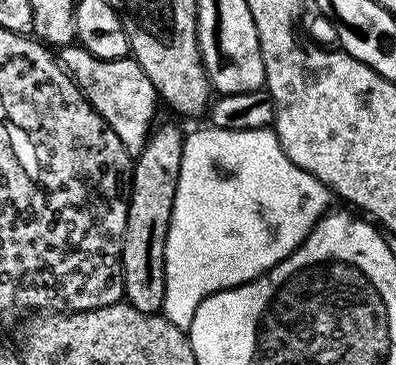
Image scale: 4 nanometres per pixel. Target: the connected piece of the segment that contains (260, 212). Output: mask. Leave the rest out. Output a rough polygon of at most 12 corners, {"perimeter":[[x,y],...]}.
{"perimeter":[[271,127],[188,132],[162,315],[188,329],[329,211]]}

